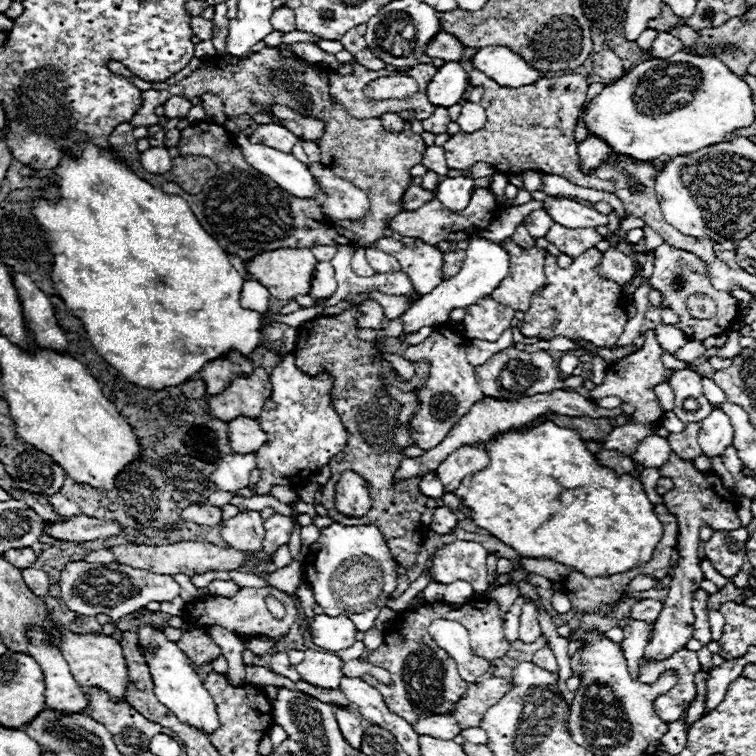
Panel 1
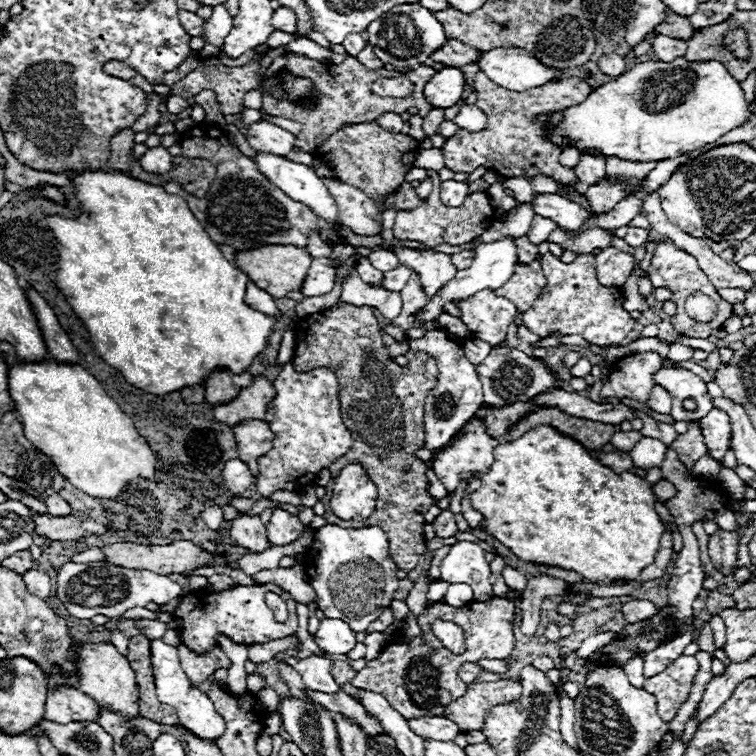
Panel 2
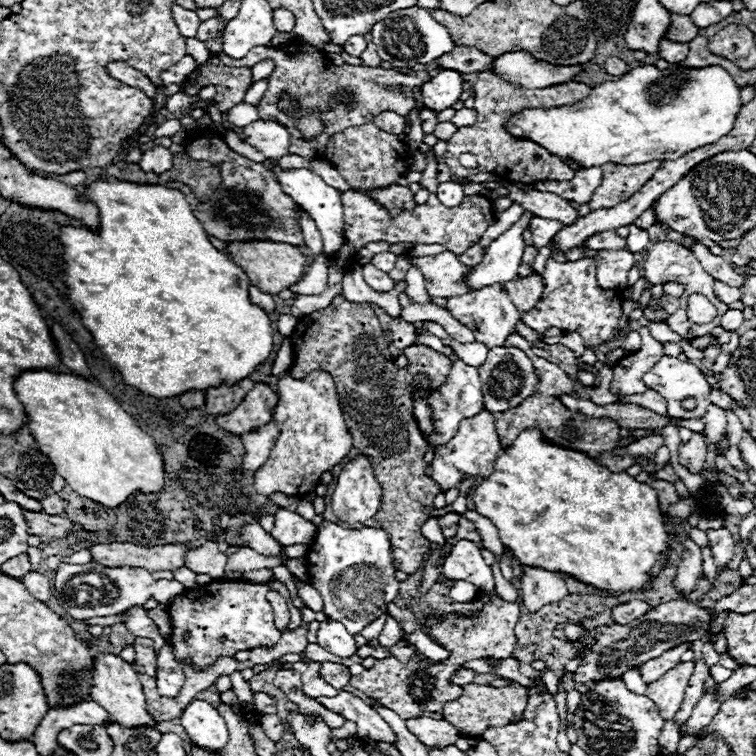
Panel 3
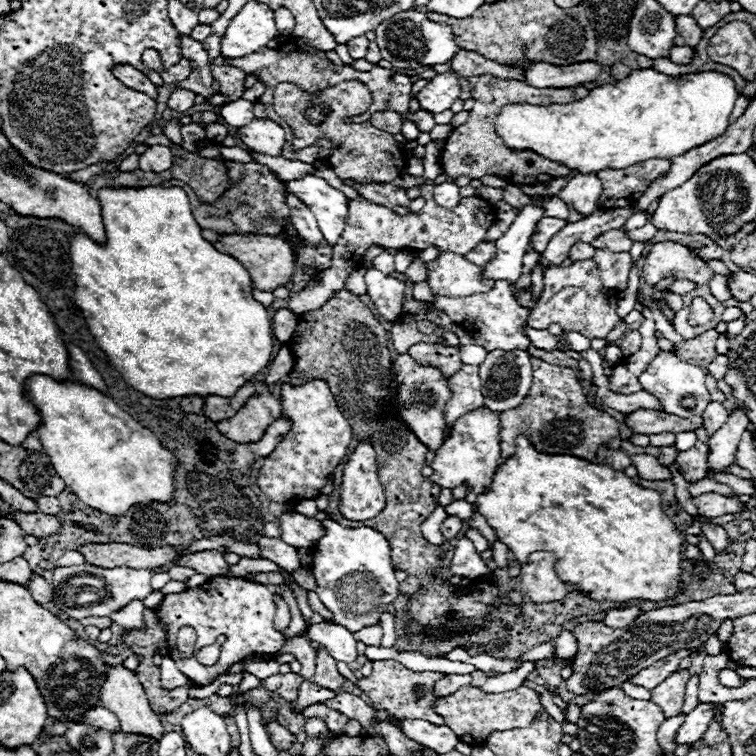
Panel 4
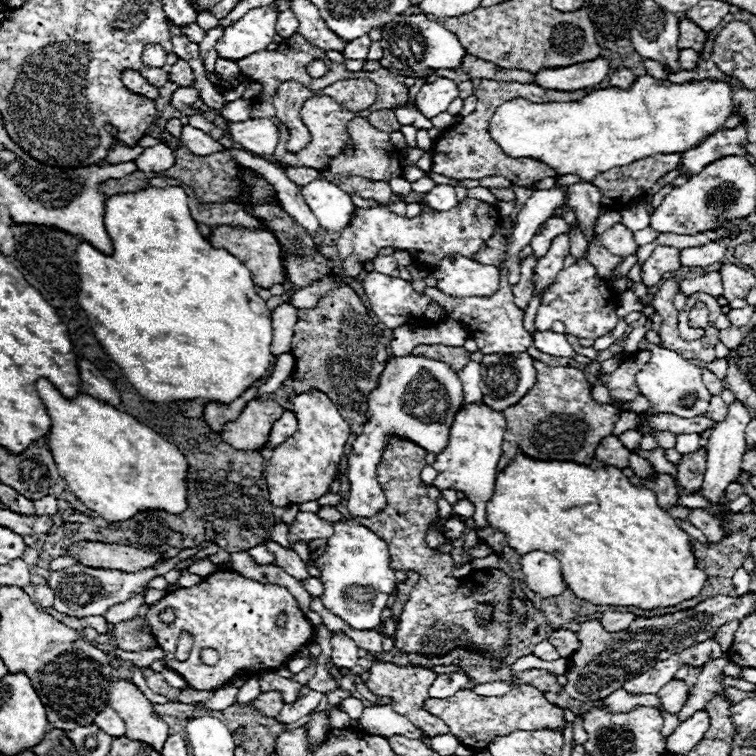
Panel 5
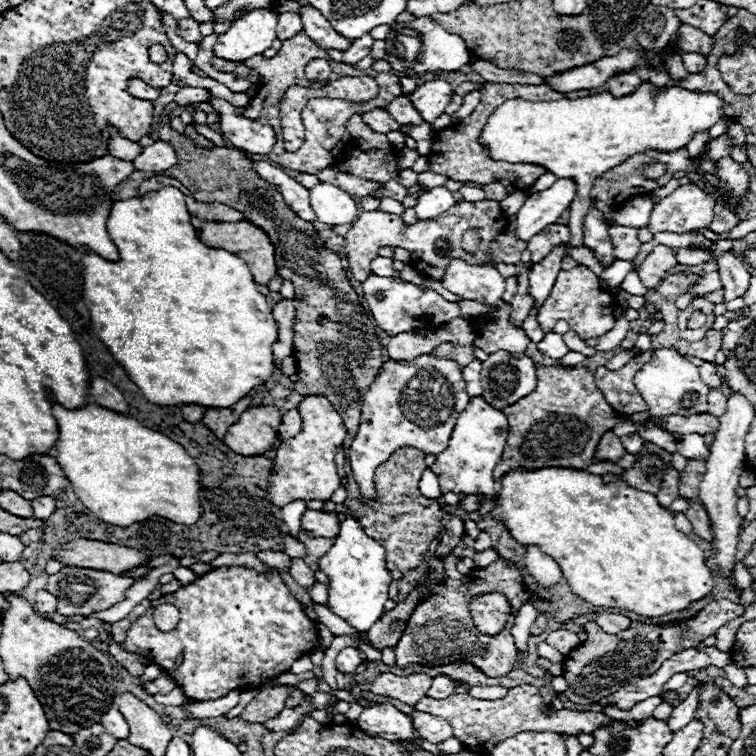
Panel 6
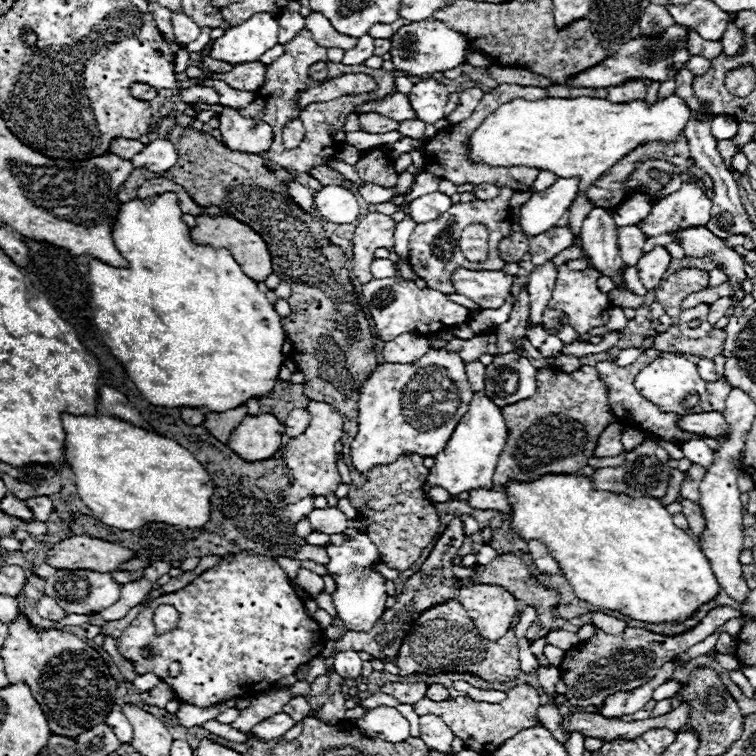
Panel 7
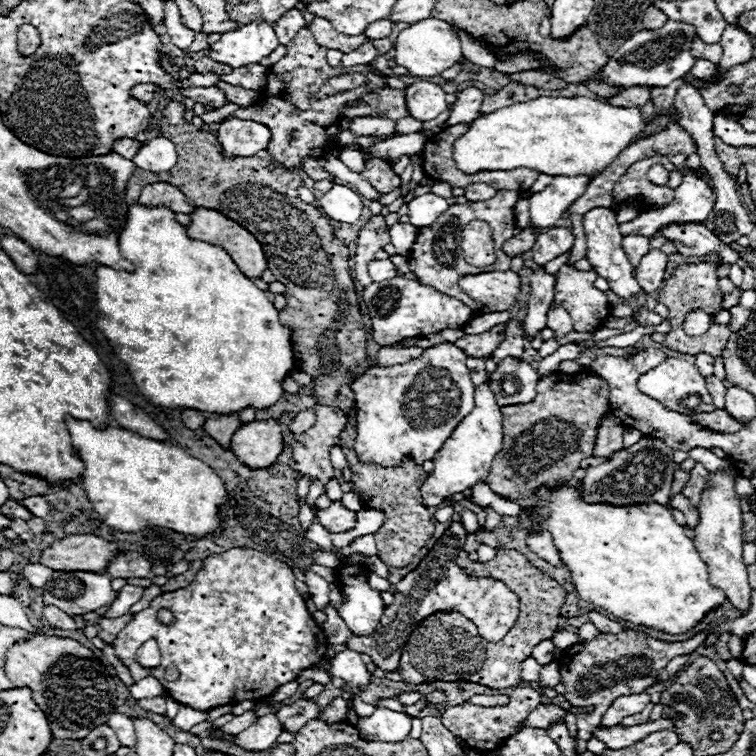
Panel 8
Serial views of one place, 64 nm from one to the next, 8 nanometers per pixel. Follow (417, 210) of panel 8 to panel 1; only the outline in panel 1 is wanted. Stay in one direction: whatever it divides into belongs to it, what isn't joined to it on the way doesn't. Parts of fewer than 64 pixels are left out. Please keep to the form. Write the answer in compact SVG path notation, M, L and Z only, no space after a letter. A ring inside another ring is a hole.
M444 178L438 184L438 200L448 208L448 210L464 210L464 206L468 206L470 194L474 188L474 180L472 178Z

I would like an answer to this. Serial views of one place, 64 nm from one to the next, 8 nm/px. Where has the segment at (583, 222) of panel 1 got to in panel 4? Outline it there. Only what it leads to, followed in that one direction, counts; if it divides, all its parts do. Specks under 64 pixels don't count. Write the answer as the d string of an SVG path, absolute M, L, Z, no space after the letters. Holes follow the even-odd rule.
M508 184L508 186L504 188L502 198L504 198L504 202L512 204L514 208L522 208L524 204L528 204L528 202L532 200L532 196L524 196L524 194L520 192L520 188L514 186L514 184ZM554 196L552 200L546 202L546 216L560 218L560 220L568 220L568 214L570 214L568 206L566 206L558 196Z

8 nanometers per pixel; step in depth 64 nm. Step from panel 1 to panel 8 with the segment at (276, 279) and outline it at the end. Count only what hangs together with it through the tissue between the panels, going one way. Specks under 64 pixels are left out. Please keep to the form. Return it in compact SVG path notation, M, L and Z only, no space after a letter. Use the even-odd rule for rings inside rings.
M196 206L188 216L190 216L190 224L186 226L186 234L190 238L202 240L202 242L208 242L208 244L214 244L214 246L226 250L244 276L260 278L260 274L266 270L266 260L264 260L264 252L260 248L260 242L248 230L244 230L234 220L228 220L220 212L210 210L210 208L202 208L202 206Z

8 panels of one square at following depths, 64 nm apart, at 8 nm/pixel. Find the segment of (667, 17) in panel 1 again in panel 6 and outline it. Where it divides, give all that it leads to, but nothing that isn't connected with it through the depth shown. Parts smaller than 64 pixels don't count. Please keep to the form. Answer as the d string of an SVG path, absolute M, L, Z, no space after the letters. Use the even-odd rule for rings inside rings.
M682 24L678 28L678 48L682 52L696 52L702 56L708 56L712 50L712 38L704 36L698 28L692 28L690 24Z

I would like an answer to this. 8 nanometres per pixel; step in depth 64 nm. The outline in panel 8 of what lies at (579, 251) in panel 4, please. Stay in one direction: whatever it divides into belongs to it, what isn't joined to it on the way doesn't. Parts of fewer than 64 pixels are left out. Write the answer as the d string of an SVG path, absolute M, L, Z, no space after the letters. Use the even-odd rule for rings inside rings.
M540 96L532 102L518 102L492 114L478 116L468 132L454 142L452 152L458 170L464 174L514 168L532 168L550 176L598 174L642 128L648 128L654 134L660 126L666 126L668 120L668 116L662 116L650 126L644 126L638 108L616 108L584 96Z

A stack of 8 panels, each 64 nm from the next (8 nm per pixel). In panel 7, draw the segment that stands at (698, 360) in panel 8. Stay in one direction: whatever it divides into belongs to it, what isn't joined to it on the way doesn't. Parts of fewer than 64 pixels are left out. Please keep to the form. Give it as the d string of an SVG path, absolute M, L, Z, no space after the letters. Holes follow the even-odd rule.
M698 358L698 372L704 376L704 380L716 380L716 370L714 370L714 362L710 358Z

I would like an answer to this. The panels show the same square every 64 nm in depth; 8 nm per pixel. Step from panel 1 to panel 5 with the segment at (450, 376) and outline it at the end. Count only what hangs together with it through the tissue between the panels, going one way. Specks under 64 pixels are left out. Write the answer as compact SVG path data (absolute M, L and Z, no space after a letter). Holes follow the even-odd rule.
M468 362L468 366L462 368L462 372L458 372L462 386L464 386L464 406L480 402L482 400L482 392L480 392L480 364L478 362Z

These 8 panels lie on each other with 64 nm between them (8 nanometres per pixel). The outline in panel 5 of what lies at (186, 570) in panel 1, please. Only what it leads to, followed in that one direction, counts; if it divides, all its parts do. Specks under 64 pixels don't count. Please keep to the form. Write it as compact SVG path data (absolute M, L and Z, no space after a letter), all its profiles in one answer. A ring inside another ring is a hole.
M74 542L66 548L66 556L74 556L78 564L88 568L108 568L122 572L138 572L160 562L158 552L142 552L132 546L104 544L104 542Z

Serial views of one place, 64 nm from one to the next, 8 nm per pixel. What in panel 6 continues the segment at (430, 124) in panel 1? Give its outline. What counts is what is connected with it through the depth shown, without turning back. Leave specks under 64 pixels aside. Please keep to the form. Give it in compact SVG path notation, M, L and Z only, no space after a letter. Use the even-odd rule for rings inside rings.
M398 96L394 98L386 108L384 108L398 124L420 124L424 122L420 118L420 114L416 112L416 108L412 106L412 102L408 100L408 96Z

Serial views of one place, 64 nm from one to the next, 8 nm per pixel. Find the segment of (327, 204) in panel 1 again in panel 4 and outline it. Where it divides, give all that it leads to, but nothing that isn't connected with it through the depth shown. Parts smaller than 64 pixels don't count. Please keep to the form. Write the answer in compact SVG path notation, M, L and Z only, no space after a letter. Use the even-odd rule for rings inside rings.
M436 142L425 146L426 153L423 158L425 185L421 188L421 195L426 199L426 206L418 212L418 214L406 214L406 216L398 216L394 214L390 208L386 206L378 206L372 204L368 200L364 200L362 196L358 196L358 200L350 200L348 204L348 224L340 236L340 240L334 246L334 258L332 258L332 266L328 270L322 272L318 282L308 282L304 290L296 292L290 298L290 310L296 314L308 312L308 310L316 310L320 308L336 290L344 288L346 278L360 266L364 254L368 252L370 246L382 246L382 248L416 248L416 250L424 250L428 246L434 246L440 254L442 252L456 252L466 256L472 248L476 248L476 244L480 244L486 238L488 228L496 222L496 208L478 198L478 196L470 196L470 198L462 198L460 204L452 210L444 210L434 202L432 190L434 180L439 175L439 155L440 152L436 147Z

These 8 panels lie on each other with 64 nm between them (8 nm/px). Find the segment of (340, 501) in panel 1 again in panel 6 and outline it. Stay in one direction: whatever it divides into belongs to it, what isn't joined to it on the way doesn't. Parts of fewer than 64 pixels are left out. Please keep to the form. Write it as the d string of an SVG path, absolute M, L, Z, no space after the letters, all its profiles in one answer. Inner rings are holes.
M432 354L410 362L388 360L378 370L374 382L362 396L362 420L356 438L350 444L350 466L366 498L374 496L374 470L384 464L398 448L418 448L424 454L440 454L450 440L460 412L470 396L462 378L462 368L448 358Z

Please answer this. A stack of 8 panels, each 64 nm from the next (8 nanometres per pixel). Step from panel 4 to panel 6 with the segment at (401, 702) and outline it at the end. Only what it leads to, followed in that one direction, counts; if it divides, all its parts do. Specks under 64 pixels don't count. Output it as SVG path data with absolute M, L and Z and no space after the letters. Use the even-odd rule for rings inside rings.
M380 674L372 684L368 684L368 690L414 706L420 698L426 696L426 690L430 688L430 684L432 684L432 678L426 674L410 674L406 678L394 676L394 674ZM414 712L414 726L420 732L420 736L432 744L442 744L444 740L454 736L448 722L438 716L432 716L432 714Z

